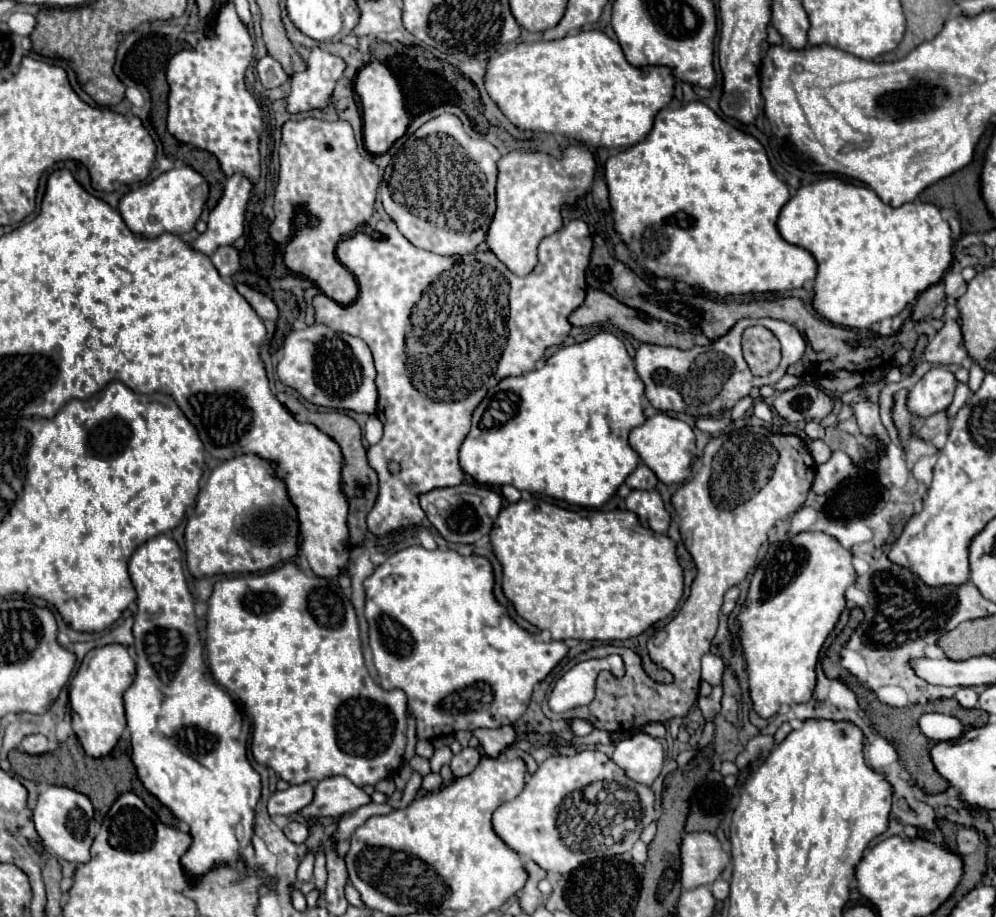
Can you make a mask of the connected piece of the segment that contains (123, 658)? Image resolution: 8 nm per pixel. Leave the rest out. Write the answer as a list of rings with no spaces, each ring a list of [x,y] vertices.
[[[120,644],[94,648],[82,660],[74,680],[70,682],[70,708],[74,714],[78,714],[78,720],[72,720],[72,730],[88,756],[102,758],[110,754],[110,750],[120,740],[126,728],[122,694],[130,688],[134,678],[136,678],[136,664],[130,658],[128,650]]]

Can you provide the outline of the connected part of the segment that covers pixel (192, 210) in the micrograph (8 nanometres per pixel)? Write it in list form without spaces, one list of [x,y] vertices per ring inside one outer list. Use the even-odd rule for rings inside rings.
[[[180,166],[170,172],[160,174],[156,180],[140,186],[134,192],[128,192],[120,198],[118,212],[126,226],[136,234],[144,238],[156,238],[156,232],[168,232],[182,236],[190,232],[196,224],[196,220],[202,214],[202,208],[208,198],[208,182],[204,176],[200,176],[190,166]]]

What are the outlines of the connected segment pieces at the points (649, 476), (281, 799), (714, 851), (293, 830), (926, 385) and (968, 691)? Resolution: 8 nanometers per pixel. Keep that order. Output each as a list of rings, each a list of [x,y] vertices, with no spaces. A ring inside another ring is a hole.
[[[638,464],[636,470],[626,478],[626,486],[630,490],[654,490],[656,482],[656,474],[646,464]]]
[[[304,782],[304,784],[296,784],[282,792],[272,794],[272,798],[268,800],[270,816],[276,816],[276,814],[288,816],[288,814],[300,812],[314,800],[314,788],[316,786],[312,782]]]
[[[708,832],[684,834],[680,844],[680,882],[684,890],[712,884],[730,862],[720,842]]]
[[[290,822],[286,828],[284,828],[284,834],[288,836],[288,840],[292,840],[294,844],[302,844],[308,836],[308,828],[300,822]]]
[[[938,366],[926,372],[906,396],[906,406],[912,416],[928,418],[950,406],[956,390],[956,378],[946,368]]]
[[[960,688],[960,690],[954,694],[954,700],[956,700],[962,708],[974,708],[976,702],[978,702],[978,694],[976,694],[972,688]]]

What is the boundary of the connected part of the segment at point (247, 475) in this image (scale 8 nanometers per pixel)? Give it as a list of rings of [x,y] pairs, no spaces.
[[[252,454],[236,456],[210,472],[194,514],[188,518],[184,540],[186,566],[194,578],[268,570],[298,554],[296,508],[288,500],[284,482],[272,476],[266,460]]]

